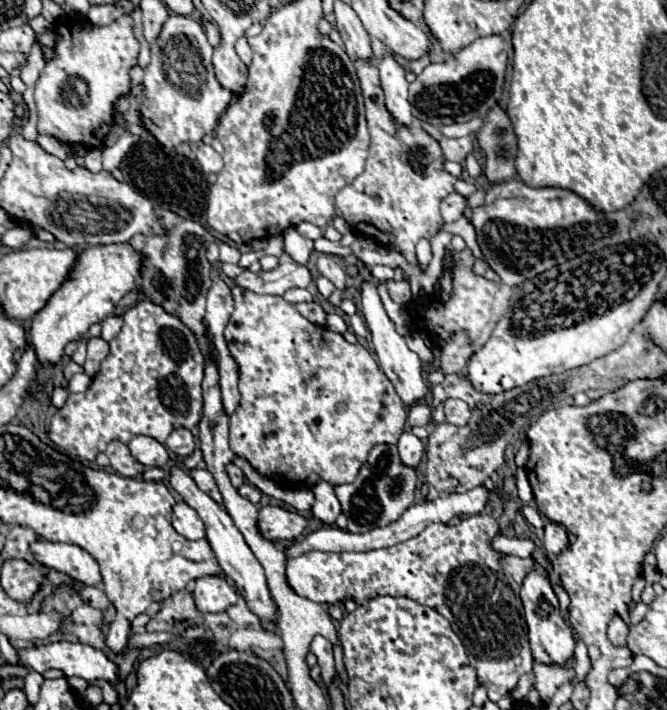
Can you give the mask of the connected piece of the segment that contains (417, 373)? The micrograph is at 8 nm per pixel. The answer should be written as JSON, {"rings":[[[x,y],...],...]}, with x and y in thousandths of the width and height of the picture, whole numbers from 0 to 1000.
{"rings":[[[546,399],[543,401],[543,441],[546,441],[552,463],[558,469],[558,486],[561,486],[561,494],[567,500],[567,514],[576,523],[576,528],[588,537],[588,542],[591,542],[594,554],[603,559],[606,570],[618,576],[627,568],[636,568],[636,562],[642,556],[642,542],[636,537],[633,508],[630,508],[630,503],[621,494],[615,494],[609,489],[606,477],[594,469],[588,452],[582,449],[576,432],[573,432],[570,415],[567,415],[567,410],[564,410],[564,404],[558,399]]]}

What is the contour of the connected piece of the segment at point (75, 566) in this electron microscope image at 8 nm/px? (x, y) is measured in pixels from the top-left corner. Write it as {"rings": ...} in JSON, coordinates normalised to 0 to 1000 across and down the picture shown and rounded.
{"rings":[[[60,759],[45,773],[60,793],[66,793],[69,799],[81,799],[90,807],[99,807],[102,813],[123,818],[126,824],[144,827],[153,821],[153,810],[144,787],[117,768],[75,765]]]}

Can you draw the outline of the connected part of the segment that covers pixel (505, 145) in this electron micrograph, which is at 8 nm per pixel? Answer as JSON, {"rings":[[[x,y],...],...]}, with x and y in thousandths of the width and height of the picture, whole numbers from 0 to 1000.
{"rings":[[[750,151],[735,154],[726,165],[726,176],[717,185],[717,201],[729,215],[726,246],[735,258],[753,258],[774,246],[774,193],[762,162]]]}

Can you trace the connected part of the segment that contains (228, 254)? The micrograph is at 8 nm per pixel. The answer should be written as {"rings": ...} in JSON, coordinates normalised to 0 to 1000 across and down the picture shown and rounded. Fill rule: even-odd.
{"rings":[[[330,342],[330,368],[357,370],[357,365],[360,365],[360,354],[354,348],[345,348],[339,342]]]}

